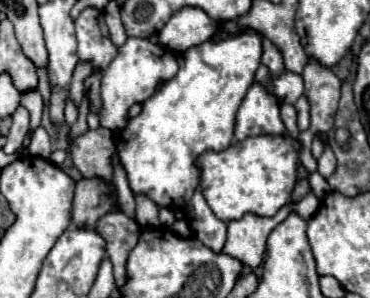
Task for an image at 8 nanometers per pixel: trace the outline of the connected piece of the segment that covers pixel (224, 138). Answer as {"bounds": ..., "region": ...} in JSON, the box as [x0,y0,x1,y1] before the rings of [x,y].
{"bounds":[117,29,263,211],"region":[[[245,29],[235,37],[225,37],[221,41],[209,39],[177,55],[177,75],[165,81],[159,91],[143,103],[141,113],[129,121],[129,125],[117,139],[117,155],[127,171],[133,193],[145,193],[159,207],[169,207],[173,211],[187,207],[191,195],[199,187],[199,169],[195,167],[195,157],[199,157],[207,149],[221,151],[233,143],[235,115],[249,87],[255,83],[255,71],[261,65],[261,53],[263,33]]]}

